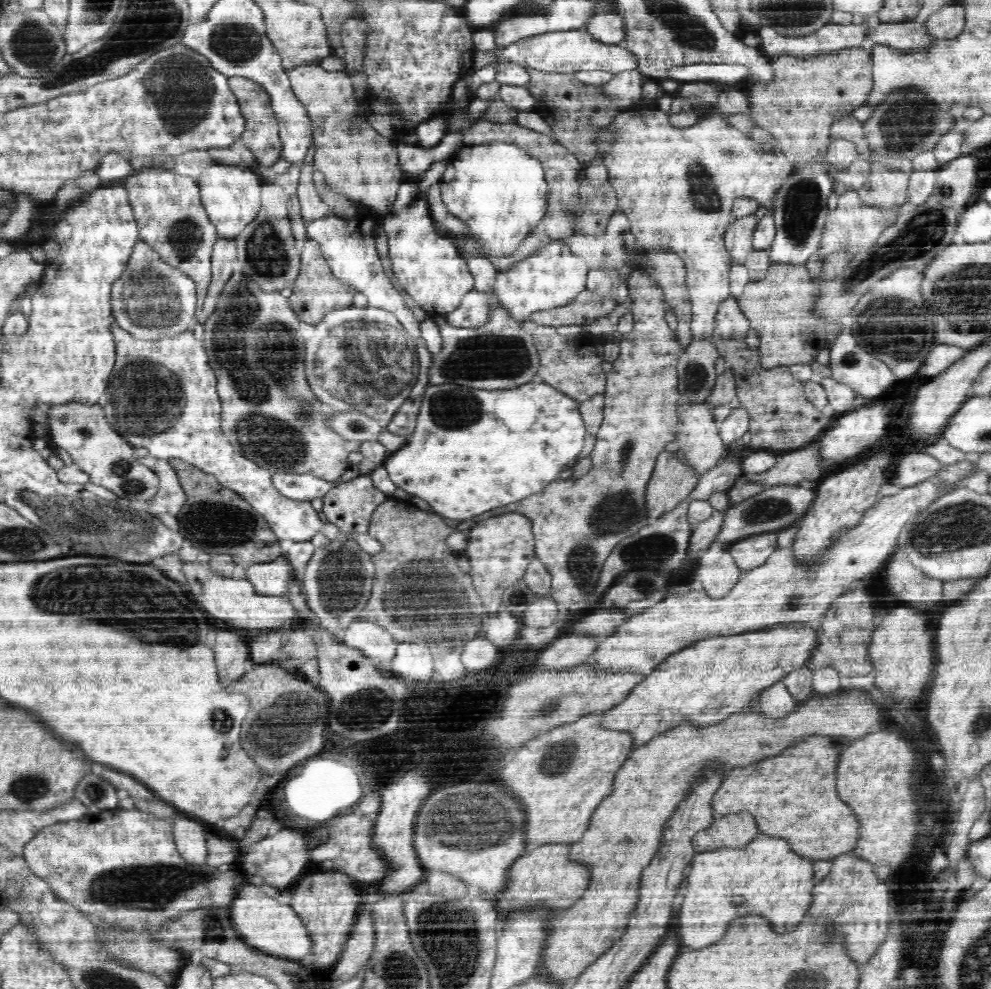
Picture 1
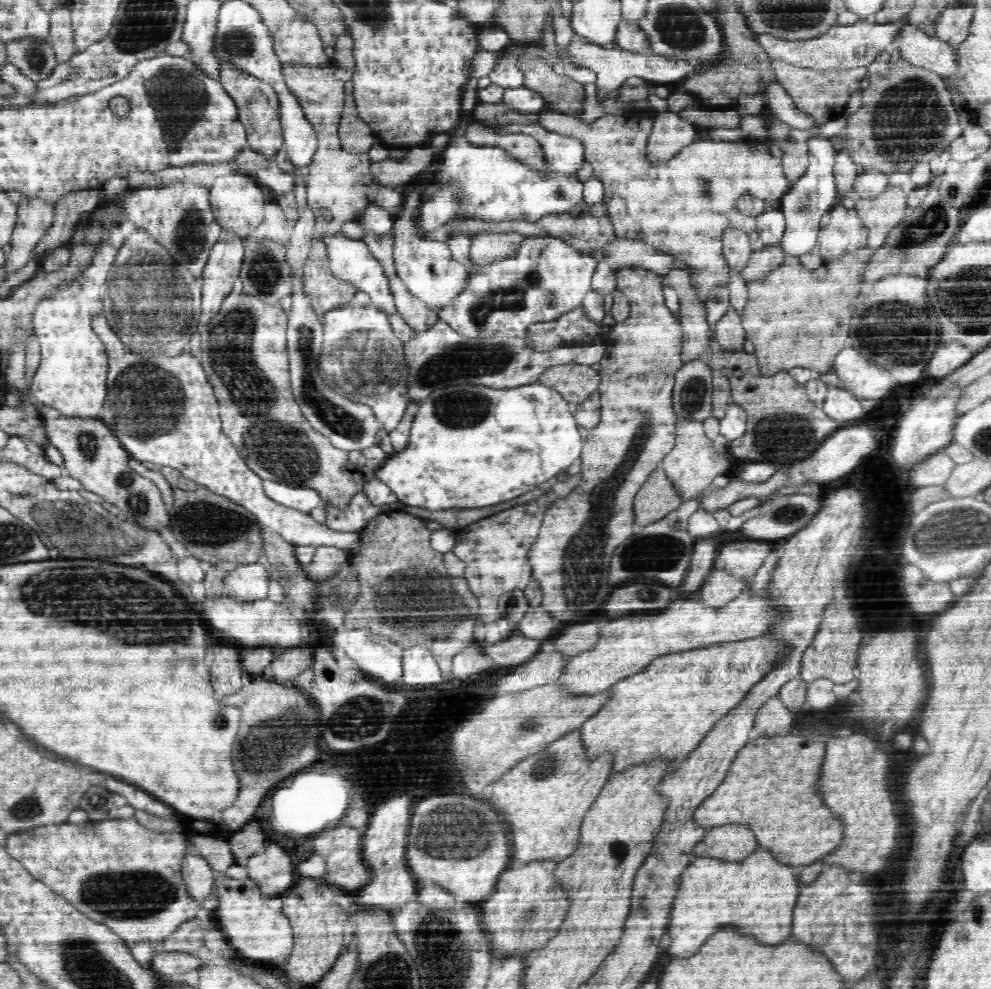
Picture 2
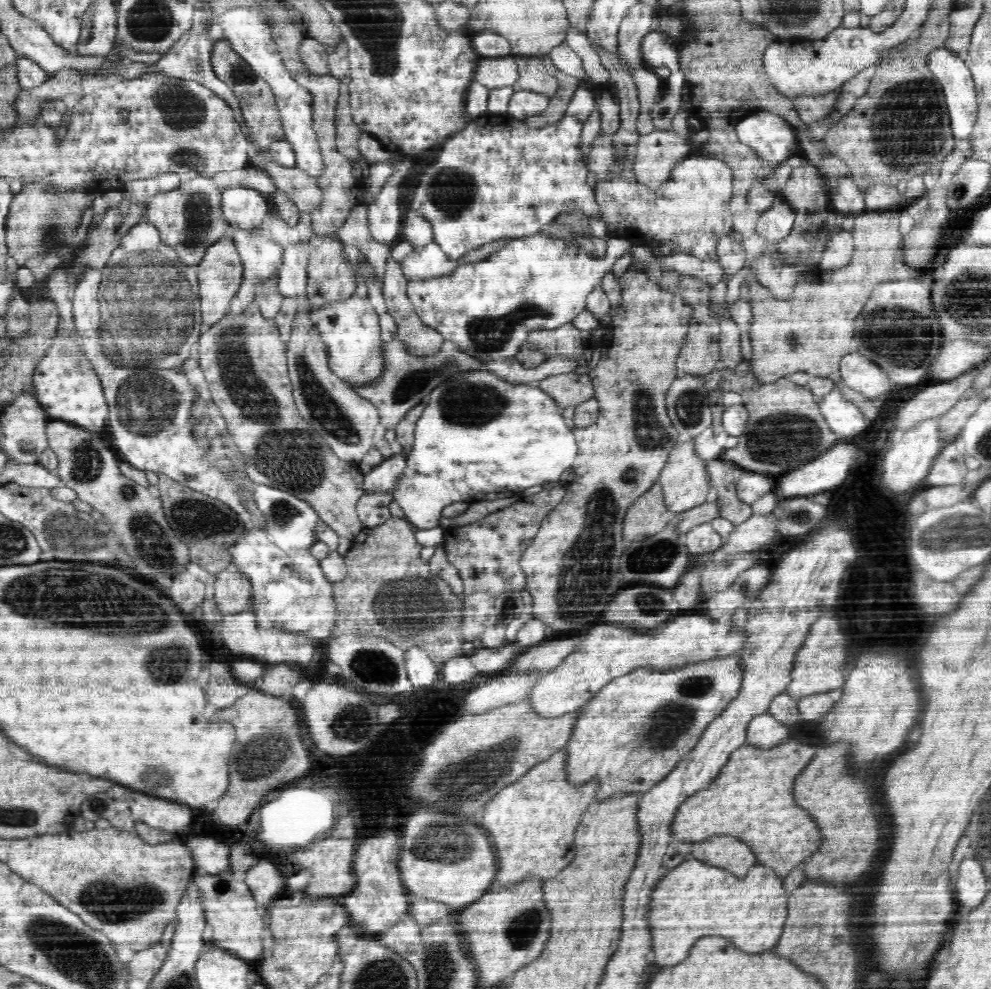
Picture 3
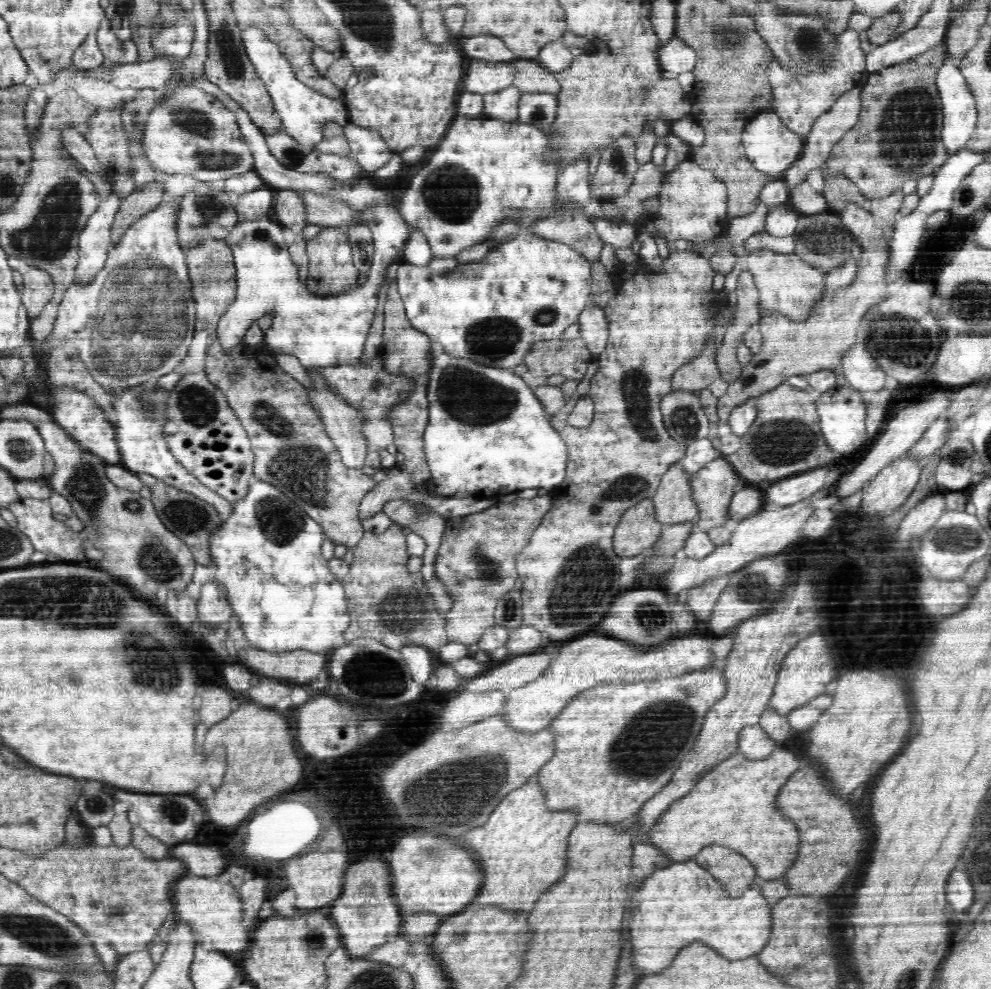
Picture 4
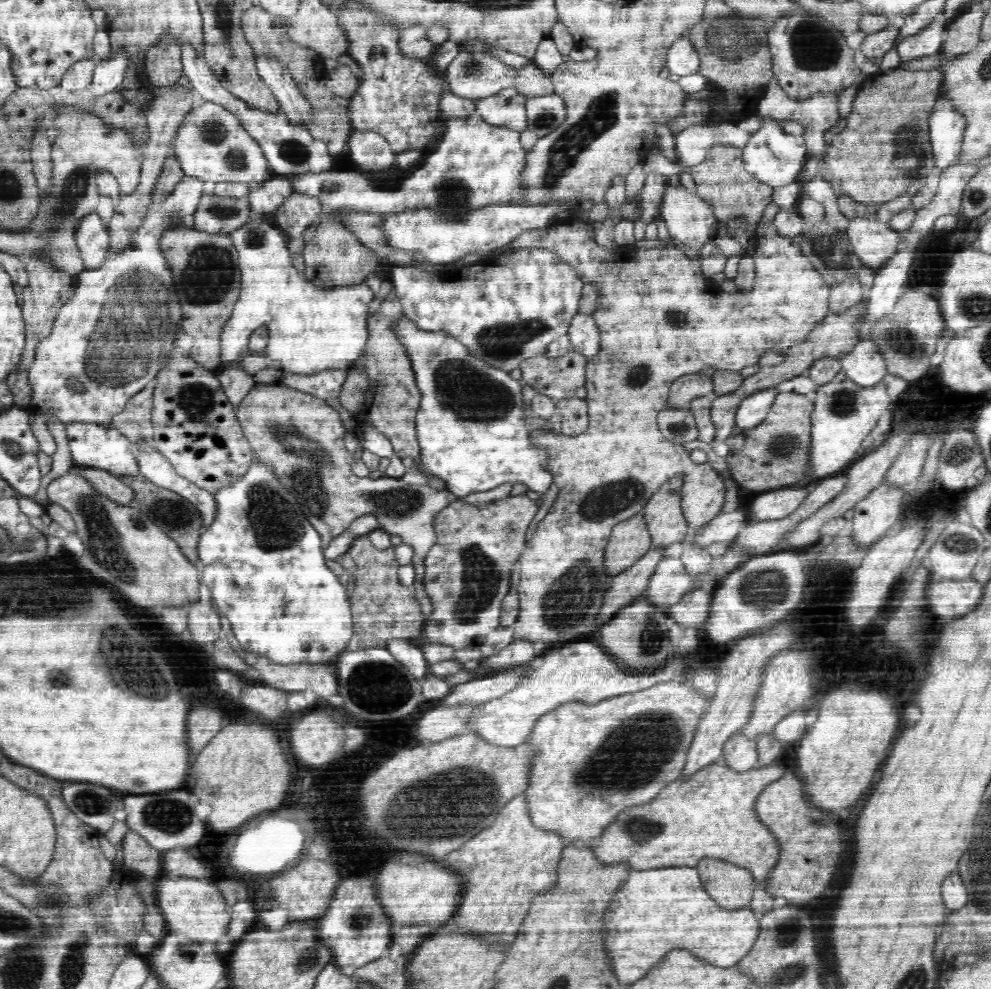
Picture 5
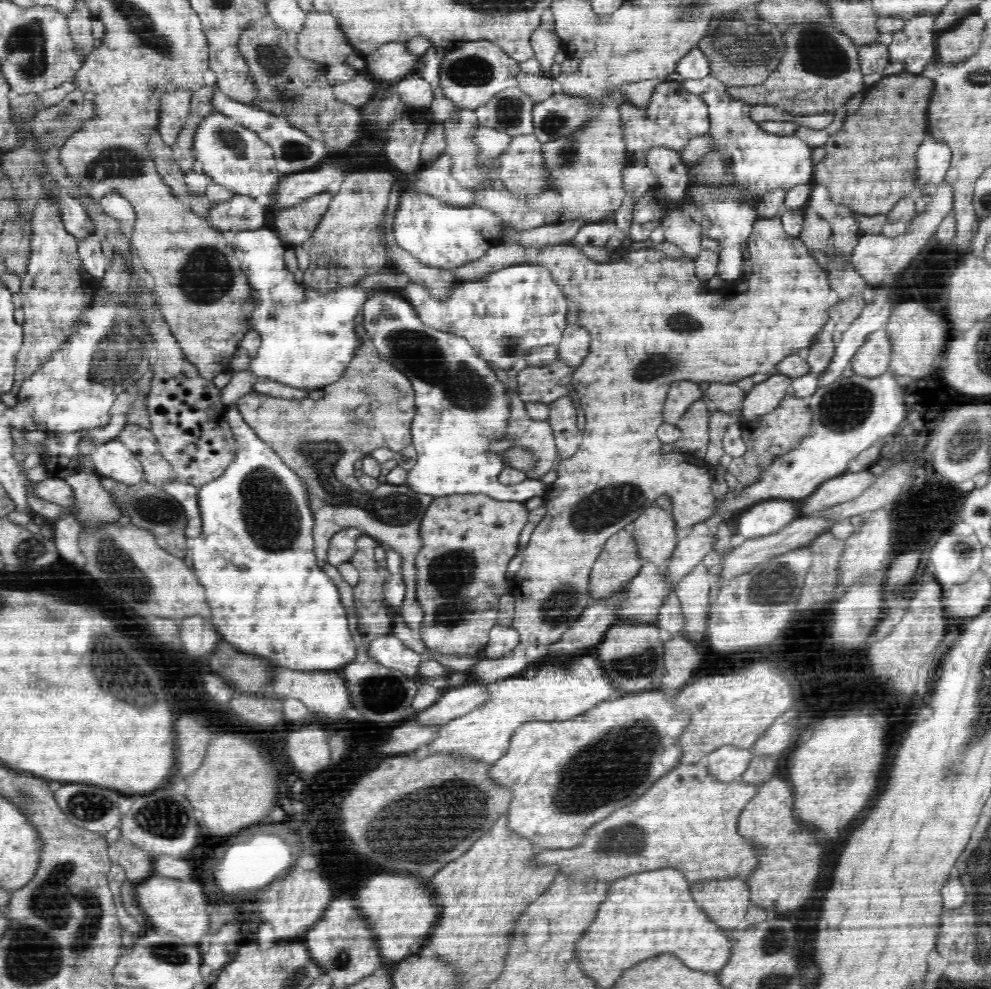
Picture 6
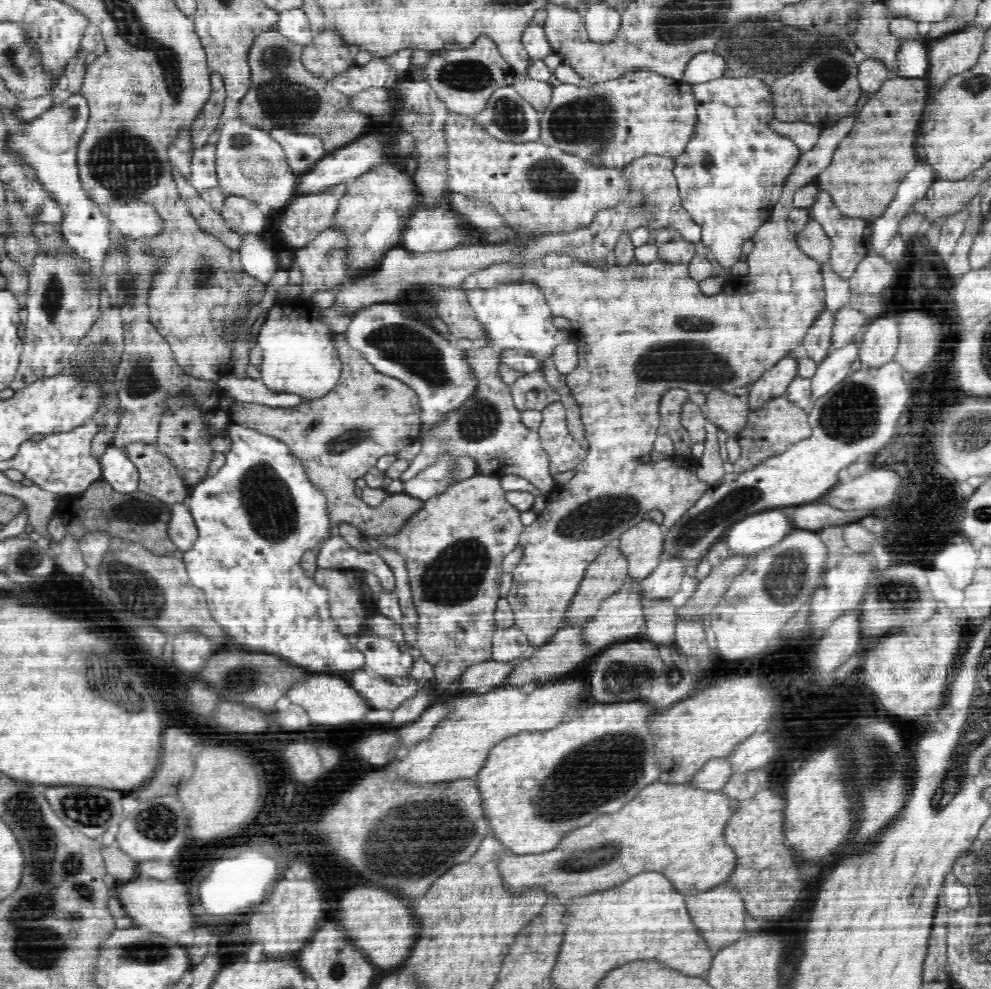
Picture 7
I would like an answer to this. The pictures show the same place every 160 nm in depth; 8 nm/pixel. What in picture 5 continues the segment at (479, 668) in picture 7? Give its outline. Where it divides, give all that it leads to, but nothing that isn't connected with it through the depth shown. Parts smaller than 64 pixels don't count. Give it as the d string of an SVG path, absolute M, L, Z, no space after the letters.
M514 640L510 646L506 646L500 654L492 655L484 658L484 662L479 662L488 674L506 668L514 668L514 666L522 666L532 664L537 657L542 656L542 652L546 650L544 642L528 642L528 640Z

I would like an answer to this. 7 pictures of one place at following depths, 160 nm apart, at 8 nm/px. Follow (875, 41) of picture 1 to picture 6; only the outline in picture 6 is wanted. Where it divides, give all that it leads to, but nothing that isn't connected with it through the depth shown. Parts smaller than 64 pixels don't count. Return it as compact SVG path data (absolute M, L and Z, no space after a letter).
M926 136L918 148L917 166L918 178L916 182L916 193L924 184L940 184L945 180L945 174L950 166L950 148L942 142Z

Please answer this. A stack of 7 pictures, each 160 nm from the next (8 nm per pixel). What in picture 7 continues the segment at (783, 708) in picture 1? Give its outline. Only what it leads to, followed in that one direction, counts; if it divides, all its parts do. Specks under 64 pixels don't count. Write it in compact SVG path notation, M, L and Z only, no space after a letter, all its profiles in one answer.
M727 757L712 758L692 777L689 785L698 790L721 790L734 774Z

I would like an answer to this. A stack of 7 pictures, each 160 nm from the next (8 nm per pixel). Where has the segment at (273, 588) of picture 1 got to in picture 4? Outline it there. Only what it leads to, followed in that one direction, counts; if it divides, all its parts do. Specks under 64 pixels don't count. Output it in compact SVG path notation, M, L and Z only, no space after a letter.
M214 579L202 587L198 617L207 628L224 626L235 615L232 608L233 604L229 600L224 584Z

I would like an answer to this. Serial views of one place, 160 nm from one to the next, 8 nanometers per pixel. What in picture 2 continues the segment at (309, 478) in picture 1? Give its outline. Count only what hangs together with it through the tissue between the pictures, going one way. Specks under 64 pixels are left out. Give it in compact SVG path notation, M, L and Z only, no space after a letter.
M263 480L266 495L284 506L292 506L298 510L309 512L322 502L322 494L313 486L292 486L288 482Z

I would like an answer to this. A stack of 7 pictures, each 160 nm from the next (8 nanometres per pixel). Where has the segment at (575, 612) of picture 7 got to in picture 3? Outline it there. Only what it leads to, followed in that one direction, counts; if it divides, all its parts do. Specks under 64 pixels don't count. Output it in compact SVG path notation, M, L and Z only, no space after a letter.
M658 480L650 486L627 510L624 519L624 540L638 540L658 532L676 517L666 506L663 486Z

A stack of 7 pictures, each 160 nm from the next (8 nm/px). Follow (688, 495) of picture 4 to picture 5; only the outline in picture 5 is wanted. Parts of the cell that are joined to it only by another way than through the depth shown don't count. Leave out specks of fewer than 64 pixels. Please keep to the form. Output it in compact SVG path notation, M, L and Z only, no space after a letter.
M665 484L646 503L642 513L652 538L651 548L669 547L672 544L680 546L680 543L686 539L686 530L688 530L689 525L681 507L681 500L682 496L671 491Z

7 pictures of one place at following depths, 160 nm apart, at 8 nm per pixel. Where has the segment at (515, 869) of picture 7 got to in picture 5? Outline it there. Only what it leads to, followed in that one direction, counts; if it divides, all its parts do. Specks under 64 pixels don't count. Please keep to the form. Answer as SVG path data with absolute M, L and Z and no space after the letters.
M719 761L705 766L690 778L676 779L669 782L656 797L646 805L634 807L620 814L600 837L591 840L602 864L630 864L632 870L650 870L658 867L692 866L696 867L702 858L722 858L730 863L745 867L753 875L758 884L770 878L778 864L779 847L774 833L755 815L754 803L758 794L782 778L786 772L784 766L768 763L766 766L755 767L744 772L736 772L727 764Z

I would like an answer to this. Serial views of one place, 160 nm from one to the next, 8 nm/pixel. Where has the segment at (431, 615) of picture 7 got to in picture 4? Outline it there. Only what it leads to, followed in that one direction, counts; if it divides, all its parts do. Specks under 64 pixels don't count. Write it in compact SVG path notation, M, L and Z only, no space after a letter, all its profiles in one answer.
M550 492L546 496L536 496L531 500L517 499L510 503L500 503L487 509L465 516L451 517L447 519L440 550L436 561L437 576L443 580L452 590L454 606L448 611L446 630L449 630L449 638L452 642L462 644L476 644L486 628L494 626L494 608L499 598L514 590L514 584L518 580L517 556L528 544L532 533L540 526L545 514L549 512L556 501L556 496Z

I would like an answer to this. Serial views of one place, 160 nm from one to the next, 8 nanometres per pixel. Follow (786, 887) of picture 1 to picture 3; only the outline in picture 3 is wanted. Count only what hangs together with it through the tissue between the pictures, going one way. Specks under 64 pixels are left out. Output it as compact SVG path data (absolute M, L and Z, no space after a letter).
M688 857L668 876L661 880L660 888L654 894L658 898L653 906L654 914L654 950L658 954L660 966L674 966L688 958L688 952L702 936L726 934L734 938L742 950L754 952L770 951L778 946L789 913L790 893L785 889L785 877L777 873L772 866L756 863L748 868L745 875L734 874L722 866L712 866L709 863Z

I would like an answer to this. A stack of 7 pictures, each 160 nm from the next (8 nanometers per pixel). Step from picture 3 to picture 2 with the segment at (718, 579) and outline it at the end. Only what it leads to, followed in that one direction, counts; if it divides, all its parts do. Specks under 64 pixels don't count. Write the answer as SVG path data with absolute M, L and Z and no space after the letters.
M741 538L719 551L717 564L724 570L750 581L774 547L772 540Z

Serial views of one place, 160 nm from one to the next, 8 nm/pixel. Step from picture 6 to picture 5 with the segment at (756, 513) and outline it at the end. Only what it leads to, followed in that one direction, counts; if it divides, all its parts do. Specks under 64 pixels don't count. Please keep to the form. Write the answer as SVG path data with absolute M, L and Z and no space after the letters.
M784 486L766 491L766 494L758 496L752 504L747 504L748 520L762 522L762 520L778 520L786 518L799 507L799 504L810 494L811 490L796 488L796 486Z

